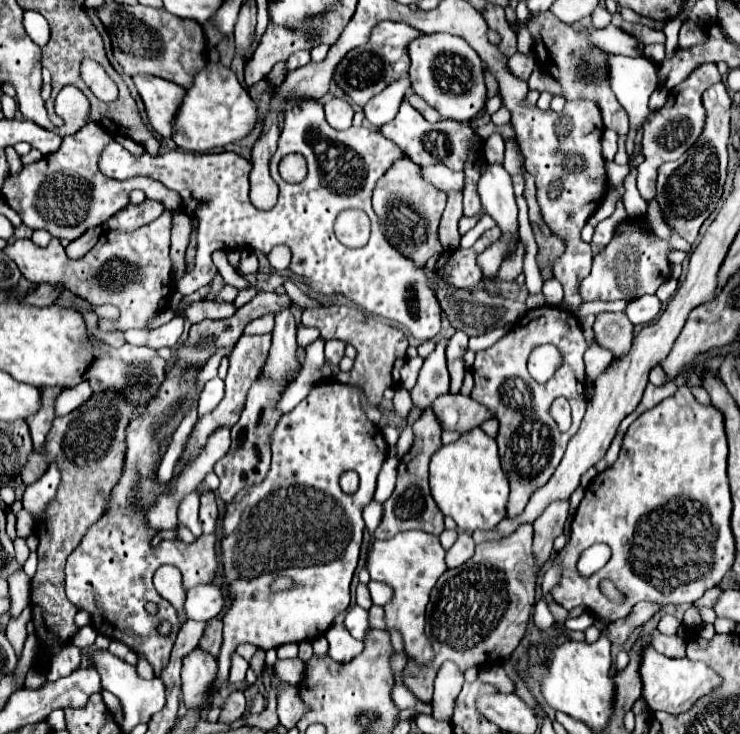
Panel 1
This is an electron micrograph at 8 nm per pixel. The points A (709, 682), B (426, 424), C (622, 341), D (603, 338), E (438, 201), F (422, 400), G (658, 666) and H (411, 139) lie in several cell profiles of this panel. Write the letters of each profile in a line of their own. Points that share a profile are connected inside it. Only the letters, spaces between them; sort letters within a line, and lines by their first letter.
A G
B
C D
E
F
H

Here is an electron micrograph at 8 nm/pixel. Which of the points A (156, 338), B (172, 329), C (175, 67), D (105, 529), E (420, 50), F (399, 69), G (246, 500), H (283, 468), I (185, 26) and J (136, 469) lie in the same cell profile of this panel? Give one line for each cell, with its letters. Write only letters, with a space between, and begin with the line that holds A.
A B
C I
D J
E
F
G H

